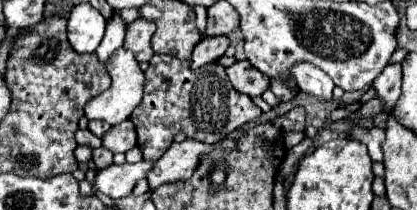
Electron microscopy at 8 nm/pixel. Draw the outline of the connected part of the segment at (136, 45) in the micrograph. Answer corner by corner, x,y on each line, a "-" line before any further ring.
138,18
132,24
128,24
124,48
132,50
138,62
148,62
148,58
154,56
152,46
150,46
150,38
152,38
154,30
156,30
156,24
146,18

